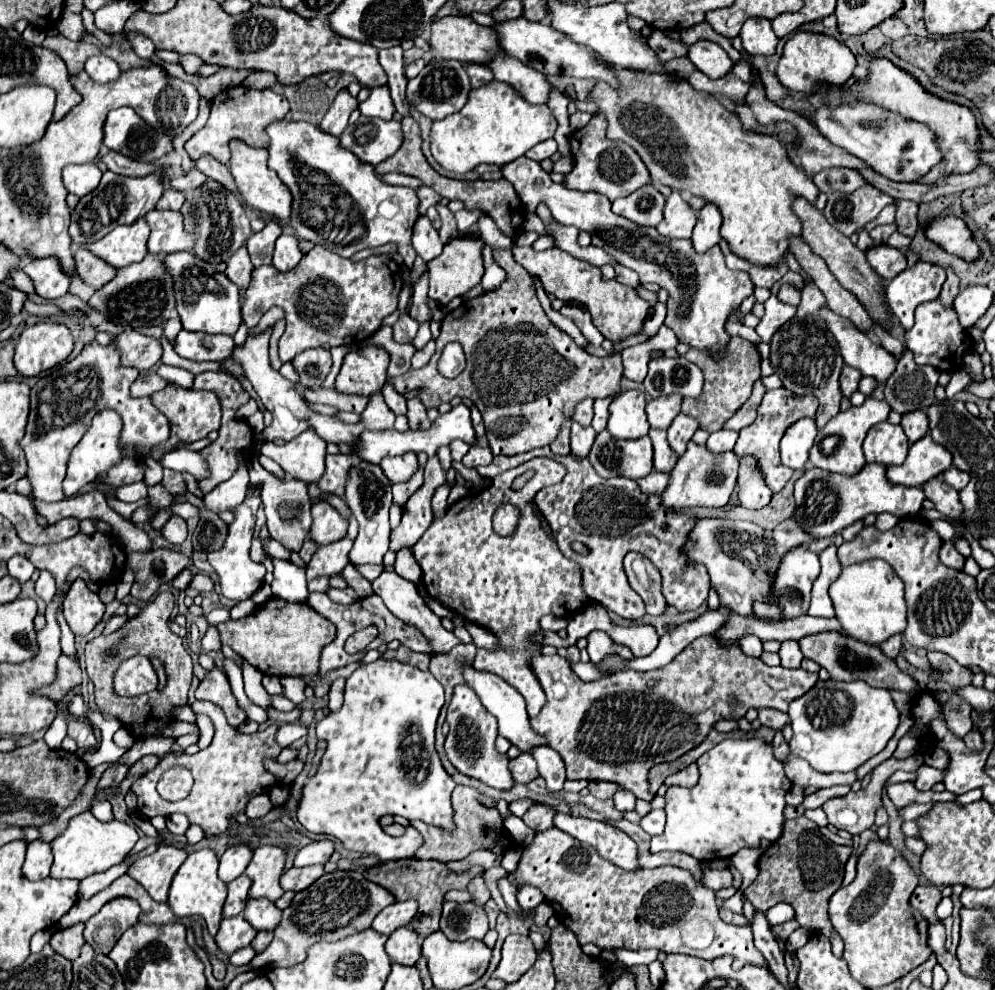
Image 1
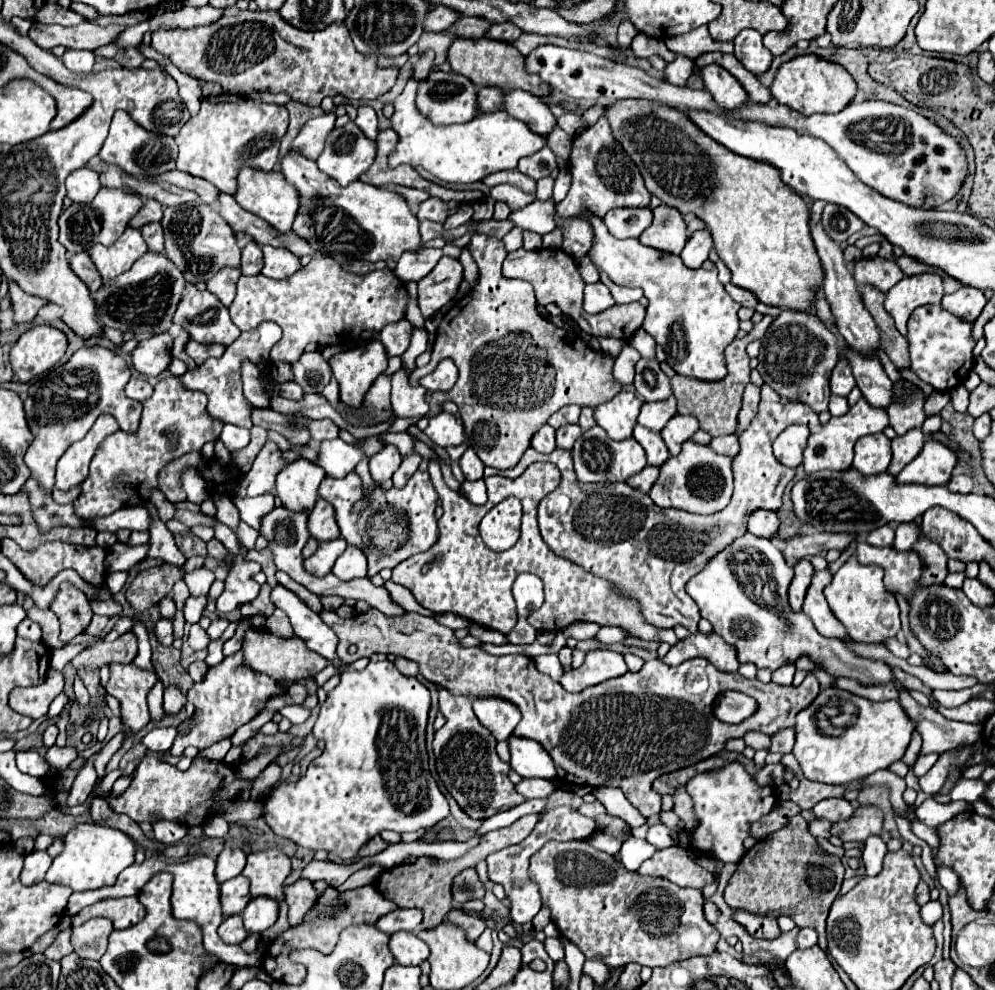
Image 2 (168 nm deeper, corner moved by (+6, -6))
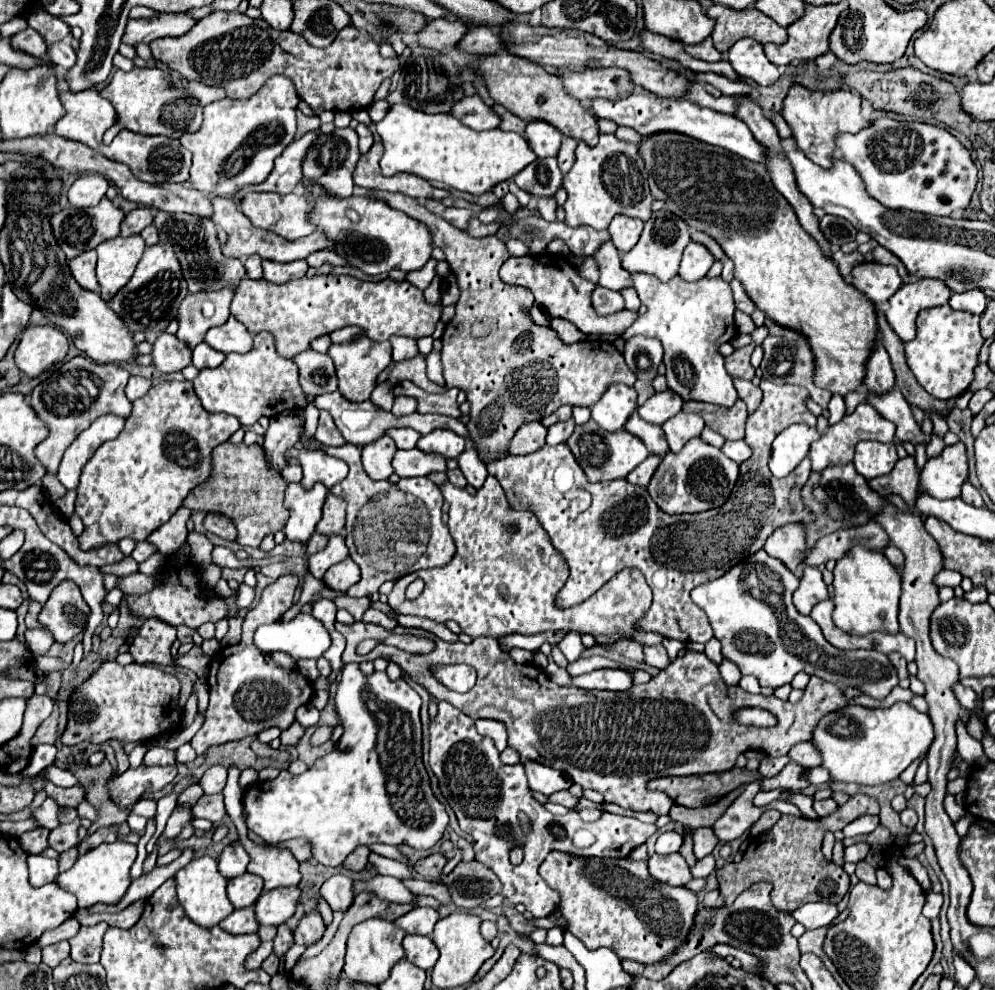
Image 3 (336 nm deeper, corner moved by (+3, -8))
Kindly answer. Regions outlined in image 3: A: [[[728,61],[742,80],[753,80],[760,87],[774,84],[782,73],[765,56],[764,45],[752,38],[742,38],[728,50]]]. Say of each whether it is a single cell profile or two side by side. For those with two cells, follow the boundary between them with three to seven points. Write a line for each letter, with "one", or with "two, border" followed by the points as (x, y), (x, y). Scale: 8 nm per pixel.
A: one

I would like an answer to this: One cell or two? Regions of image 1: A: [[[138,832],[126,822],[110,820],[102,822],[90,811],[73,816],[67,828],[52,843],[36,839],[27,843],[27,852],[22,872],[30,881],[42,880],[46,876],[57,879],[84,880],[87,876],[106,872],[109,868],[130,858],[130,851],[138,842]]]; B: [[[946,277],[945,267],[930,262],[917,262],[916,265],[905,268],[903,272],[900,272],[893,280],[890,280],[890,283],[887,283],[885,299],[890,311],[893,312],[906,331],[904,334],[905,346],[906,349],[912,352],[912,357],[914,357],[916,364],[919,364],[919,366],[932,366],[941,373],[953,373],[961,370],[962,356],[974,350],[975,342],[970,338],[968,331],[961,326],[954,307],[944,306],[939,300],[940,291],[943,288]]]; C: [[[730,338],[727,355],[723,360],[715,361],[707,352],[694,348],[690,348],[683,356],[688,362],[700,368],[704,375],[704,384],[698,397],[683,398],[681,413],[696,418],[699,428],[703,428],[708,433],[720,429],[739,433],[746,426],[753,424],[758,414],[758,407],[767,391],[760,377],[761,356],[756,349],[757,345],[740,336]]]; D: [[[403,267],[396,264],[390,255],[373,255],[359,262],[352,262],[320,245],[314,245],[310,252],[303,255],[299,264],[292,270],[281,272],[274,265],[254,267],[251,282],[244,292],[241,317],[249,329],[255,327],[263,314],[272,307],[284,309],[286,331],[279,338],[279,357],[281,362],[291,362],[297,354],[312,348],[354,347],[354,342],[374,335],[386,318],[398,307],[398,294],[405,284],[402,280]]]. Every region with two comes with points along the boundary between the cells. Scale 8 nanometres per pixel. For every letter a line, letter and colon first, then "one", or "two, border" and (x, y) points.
A: two, border (51, 843), (52, 863), (49, 874)
B: two, border (938, 299), (922, 302), (914, 311), (913, 323), (905, 330)
C: two, border (760, 379), (752, 385), (751, 392), (742, 405), (723, 424), (724, 428)
D: one

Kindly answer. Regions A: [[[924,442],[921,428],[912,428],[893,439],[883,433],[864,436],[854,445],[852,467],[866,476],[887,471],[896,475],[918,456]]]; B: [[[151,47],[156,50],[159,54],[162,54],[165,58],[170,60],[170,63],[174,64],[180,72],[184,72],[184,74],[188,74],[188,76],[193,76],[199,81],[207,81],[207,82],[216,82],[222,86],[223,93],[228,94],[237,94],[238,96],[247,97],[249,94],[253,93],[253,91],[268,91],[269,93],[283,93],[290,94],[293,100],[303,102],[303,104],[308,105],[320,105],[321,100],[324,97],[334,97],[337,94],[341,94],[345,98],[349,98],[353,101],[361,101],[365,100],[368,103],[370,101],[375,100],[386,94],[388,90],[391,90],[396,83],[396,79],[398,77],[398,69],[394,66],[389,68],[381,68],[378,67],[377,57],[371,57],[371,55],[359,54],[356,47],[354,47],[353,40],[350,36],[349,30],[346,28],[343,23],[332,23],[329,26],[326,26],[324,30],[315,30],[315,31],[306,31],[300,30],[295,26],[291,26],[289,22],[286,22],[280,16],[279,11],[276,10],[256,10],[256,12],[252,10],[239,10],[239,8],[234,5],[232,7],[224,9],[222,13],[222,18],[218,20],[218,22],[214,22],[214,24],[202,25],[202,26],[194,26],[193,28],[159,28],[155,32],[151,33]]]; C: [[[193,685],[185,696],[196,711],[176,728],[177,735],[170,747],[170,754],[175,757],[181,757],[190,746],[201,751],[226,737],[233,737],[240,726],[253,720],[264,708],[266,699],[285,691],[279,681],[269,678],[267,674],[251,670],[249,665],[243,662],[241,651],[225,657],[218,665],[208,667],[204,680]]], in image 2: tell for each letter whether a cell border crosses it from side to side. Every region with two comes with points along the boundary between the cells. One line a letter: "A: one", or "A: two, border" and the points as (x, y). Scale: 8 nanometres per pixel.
A: two, border (891, 439), (892, 456), (887, 470)
B: one
C: one

